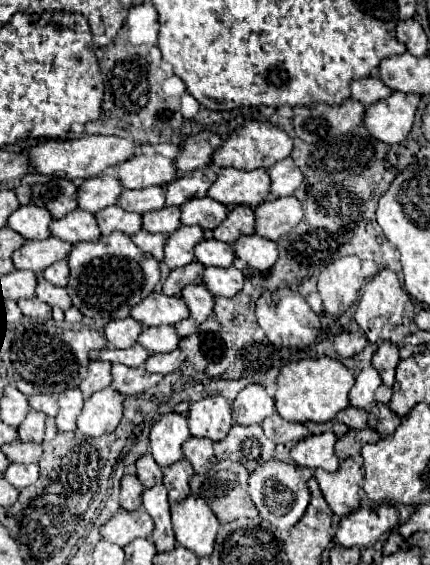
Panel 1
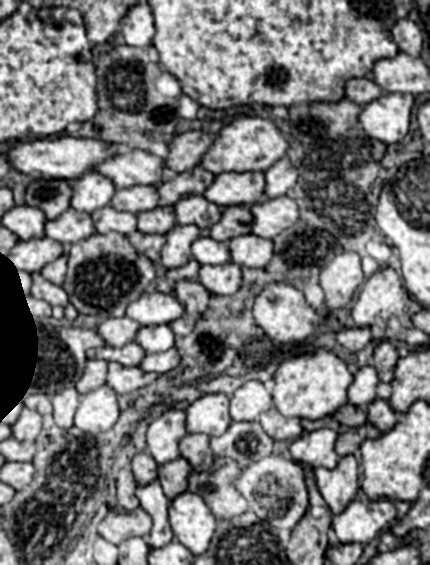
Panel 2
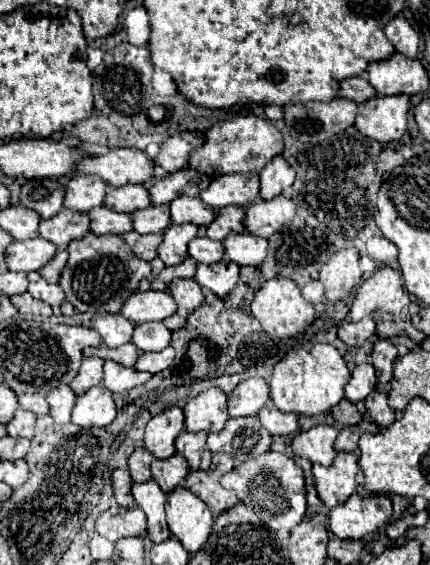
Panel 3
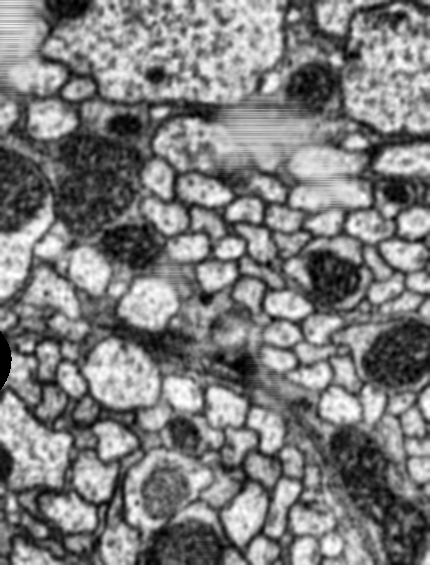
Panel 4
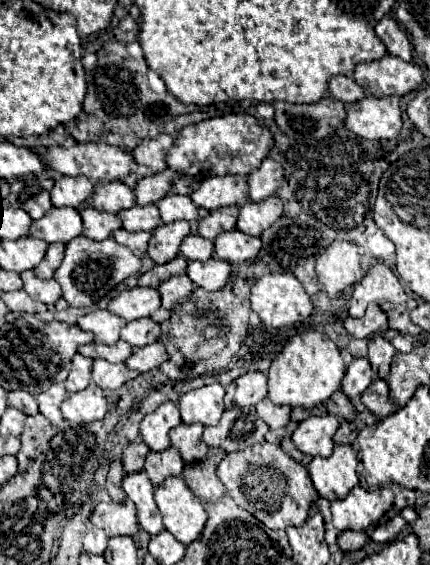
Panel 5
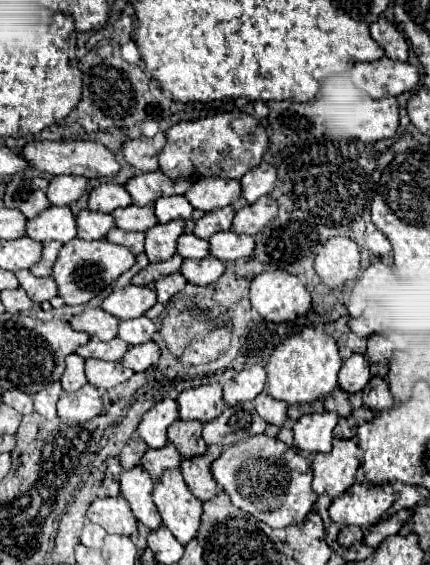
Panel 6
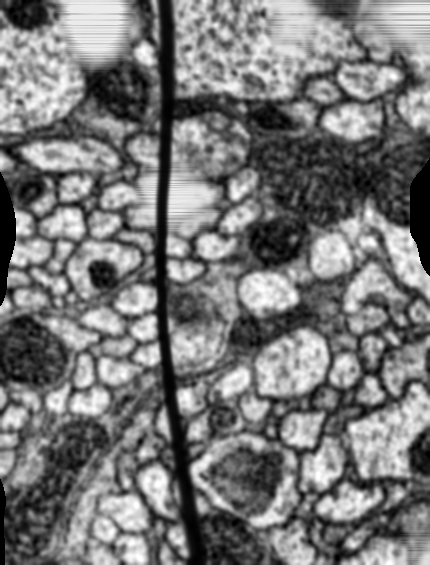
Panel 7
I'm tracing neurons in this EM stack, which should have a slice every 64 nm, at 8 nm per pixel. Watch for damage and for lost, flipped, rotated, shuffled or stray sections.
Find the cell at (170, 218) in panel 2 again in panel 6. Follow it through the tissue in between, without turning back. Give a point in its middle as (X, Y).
(134, 218)

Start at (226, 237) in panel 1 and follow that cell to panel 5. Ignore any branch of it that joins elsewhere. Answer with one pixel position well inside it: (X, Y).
(223, 220)

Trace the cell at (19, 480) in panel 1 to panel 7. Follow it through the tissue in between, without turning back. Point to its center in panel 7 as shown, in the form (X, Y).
(0, 464)

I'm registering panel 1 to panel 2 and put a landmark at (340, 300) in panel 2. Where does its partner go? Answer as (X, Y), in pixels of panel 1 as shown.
(340, 300)

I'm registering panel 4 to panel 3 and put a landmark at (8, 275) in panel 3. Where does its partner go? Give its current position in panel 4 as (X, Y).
(421, 275)

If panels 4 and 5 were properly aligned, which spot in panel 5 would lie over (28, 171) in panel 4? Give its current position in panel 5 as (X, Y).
(401, 171)

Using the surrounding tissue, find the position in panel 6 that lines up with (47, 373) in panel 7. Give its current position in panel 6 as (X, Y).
(32, 374)

